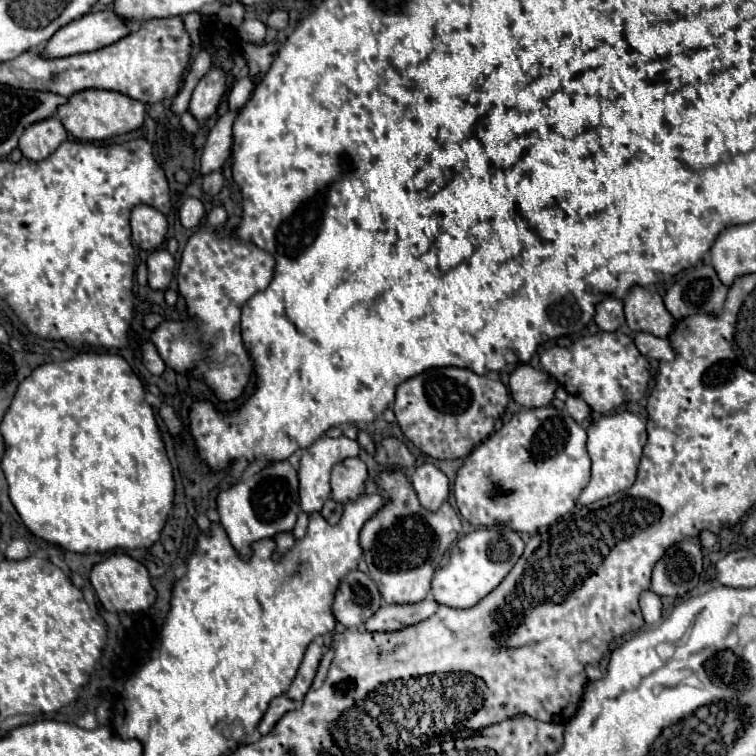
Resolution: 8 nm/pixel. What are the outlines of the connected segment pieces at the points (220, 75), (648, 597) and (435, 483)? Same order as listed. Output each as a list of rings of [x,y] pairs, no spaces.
[[[212,67],[209,73],[201,77],[197,83],[189,101],[189,113],[197,121],[211,117],[216,113],[226,92],[226,74],[221,69]]]
[[[643,591],[639,597],[639,605],[641,605],[641,613],[645,617],[647,625],[655,625],[661,619],[661,597],[653,591]]]
[[[423,463],[421,467],[417,467],[411,475],[411,483],[419,495],[419,501],[429,511],[439,509],[439,505],[449,495],[449,479],[433,463]]]

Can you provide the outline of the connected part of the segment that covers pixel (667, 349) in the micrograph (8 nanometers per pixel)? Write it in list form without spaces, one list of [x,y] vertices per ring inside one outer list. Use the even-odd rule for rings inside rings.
[[[633,333],[633,343],[647,359],[659,359],[659,361],[675,359],[675,353],[671,351],[671,345],[667,343],[667,339],[655,337],[651,333]]]

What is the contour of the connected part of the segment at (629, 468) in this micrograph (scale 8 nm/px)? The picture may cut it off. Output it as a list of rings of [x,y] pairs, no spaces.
[[[621,411],[621,413],[613,413],[613,415],[601,415],[595,423],[589,425],[587,435],[589,435],[587,451],[591,457],[591,481],[587,483],[587,487],[579,495],[581,505],[589,505],[589,503],[595,503],[599,499],[611,497],[617,491],[629,489],[635,483],[637,465],[639,465],[643,447],[647,443],[645,423],[629,411]]]

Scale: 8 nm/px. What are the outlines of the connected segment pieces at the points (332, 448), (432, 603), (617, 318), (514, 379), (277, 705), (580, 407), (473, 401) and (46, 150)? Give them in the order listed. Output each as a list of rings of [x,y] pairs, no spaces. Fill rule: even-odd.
[[[323,435],[303,451],[303,457],[301,457],[301,463],[299,463],[299,497],[301,497],[301,509],[305,513],[321,511],[323,503],[331,497],[331,487],[329,487],[331,467],[335,463],[347,459],[347,457],[357,457],[359,451],[361,451],[361,445],[355,439],[349,439],[345,435],[341,435],[337,439]]]
[[[429,595],[419,603],[405,603],[405,605],[383,605],[371,619],[367,621],[367,631],[397,631],[411,623],[419,623],[431,617],[437,611],[439,603]]]
[[[607,297],[595,307],[595,323],[603,331],[617,331],[625,323],[623,301],[617,297]]]
[[[529,363],[518,364],[509,379],[513,401],[527,409],[549,405],[555,399],[555,389],[555,379],[541,369],[533,369]]]
[[[281,695],[281,697],[275,697],[271,703],[269,703],[269,709],[267,709],[267,713],[263,715],[263,719],[261,719],[261,723],[259,723],[259,731],[261,731],[261,735],[267,735],[273,727],[275,727],[275,723],[287,713],[287,711],[291,711],[291,709],[295,709],[295,703],[291,701],[291,699],[287,699],[285,695]]]
[[[569,395],[567,401],[565,401],[565,405],[567,405],[569,415],[571,415],[575,421],[579,421],[579,423],[591,413],[591,409],[587,407],[587,403],[583,403],[583,399],[579,399],[579,397],[575,397],[575,395]]]
[[[439,367],[403,381],[397,387],[393,411],[403,435],[425,455],[459,459],[489,437],[507,401],[509,393],[501,381],[491,381],[459,367]]]
[[[51,117],[43,123],[35,123],[27,127],[23,137],[19,139],[19,149],[25,159],[43,161],[47,159],[63,141],[67,139],[67,131],[57,117]]]

